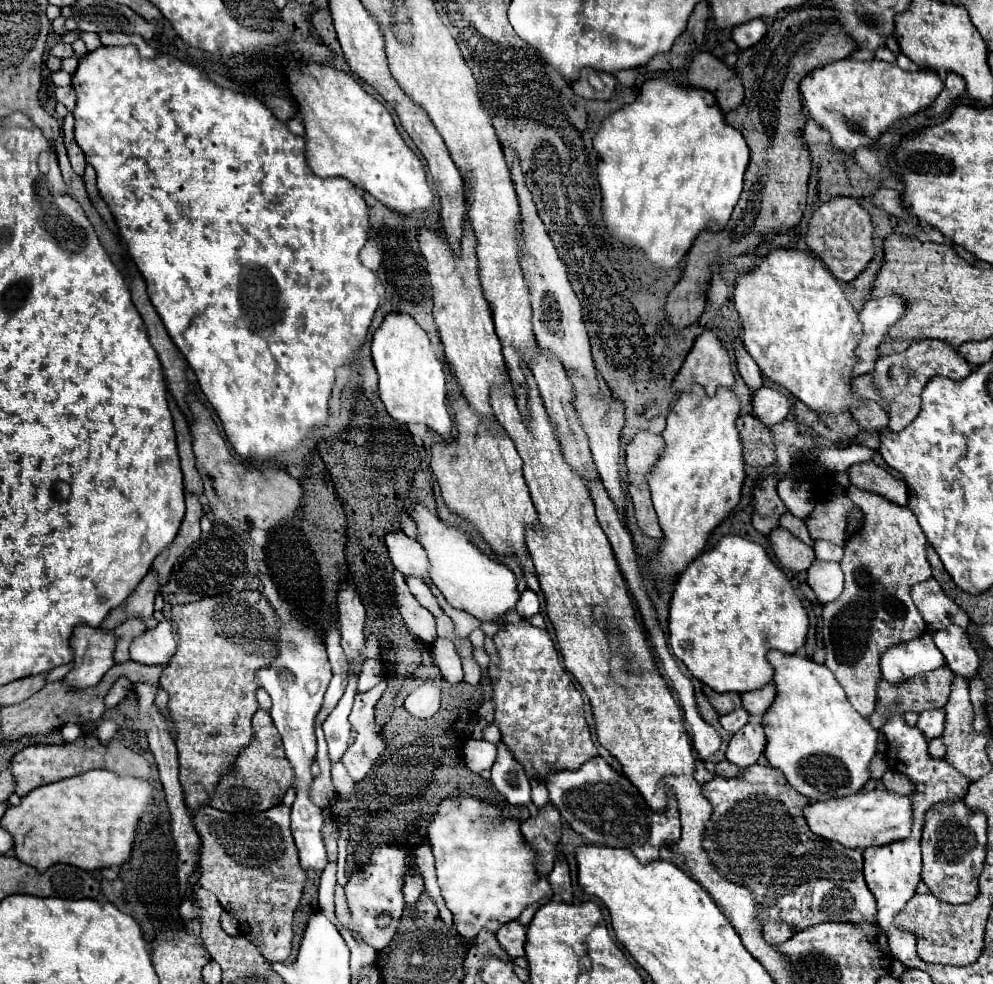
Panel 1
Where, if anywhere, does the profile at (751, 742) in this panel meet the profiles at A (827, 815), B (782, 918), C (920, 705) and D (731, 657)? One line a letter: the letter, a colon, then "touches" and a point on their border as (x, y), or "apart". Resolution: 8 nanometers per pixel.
A: apart
B: touches (748, 766)
C: apart
D: apart

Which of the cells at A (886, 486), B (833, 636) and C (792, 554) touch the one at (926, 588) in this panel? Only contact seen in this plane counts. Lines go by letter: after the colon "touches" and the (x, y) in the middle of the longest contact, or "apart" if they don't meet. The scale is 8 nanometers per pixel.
A: apart
B: touches (915, 604)
C: apart

